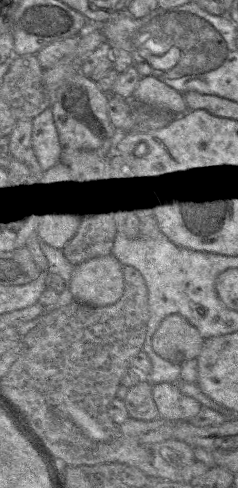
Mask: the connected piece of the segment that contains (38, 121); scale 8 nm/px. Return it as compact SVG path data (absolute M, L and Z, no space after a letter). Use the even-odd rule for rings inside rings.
M51 107L32 120L32 146L37 161L44 170L50 170L60 161L63 148Z

